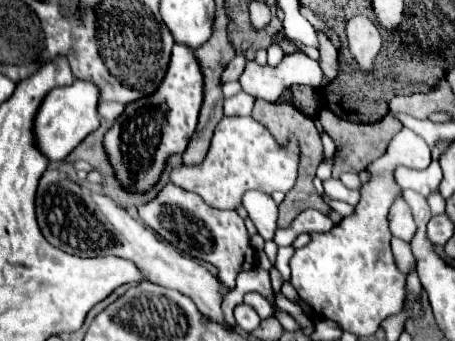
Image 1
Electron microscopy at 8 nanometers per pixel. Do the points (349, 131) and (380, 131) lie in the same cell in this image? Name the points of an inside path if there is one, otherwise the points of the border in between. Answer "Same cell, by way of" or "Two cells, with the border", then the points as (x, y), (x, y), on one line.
Same cell, by way of (365, 139)

